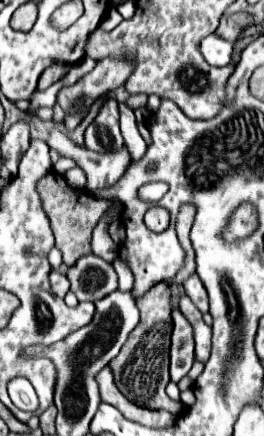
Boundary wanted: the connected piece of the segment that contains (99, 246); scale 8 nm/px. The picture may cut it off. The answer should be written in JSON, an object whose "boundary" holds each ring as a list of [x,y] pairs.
{"boundary":[[[112,212],[112,214],[106,214],[106,216],[98,222],[98,226],[94,228],[94,234],[92,234],[92,252],[94,252],[96,256],[100,256],[102,260],[106,260],[106,262],[112,262],[112,260],[118,256],[118,246],[112,242],[112,238],[110,238],[108,232],[106,232],[108,222],[112,222],[114,218],[116,218],[114,212]]]}

